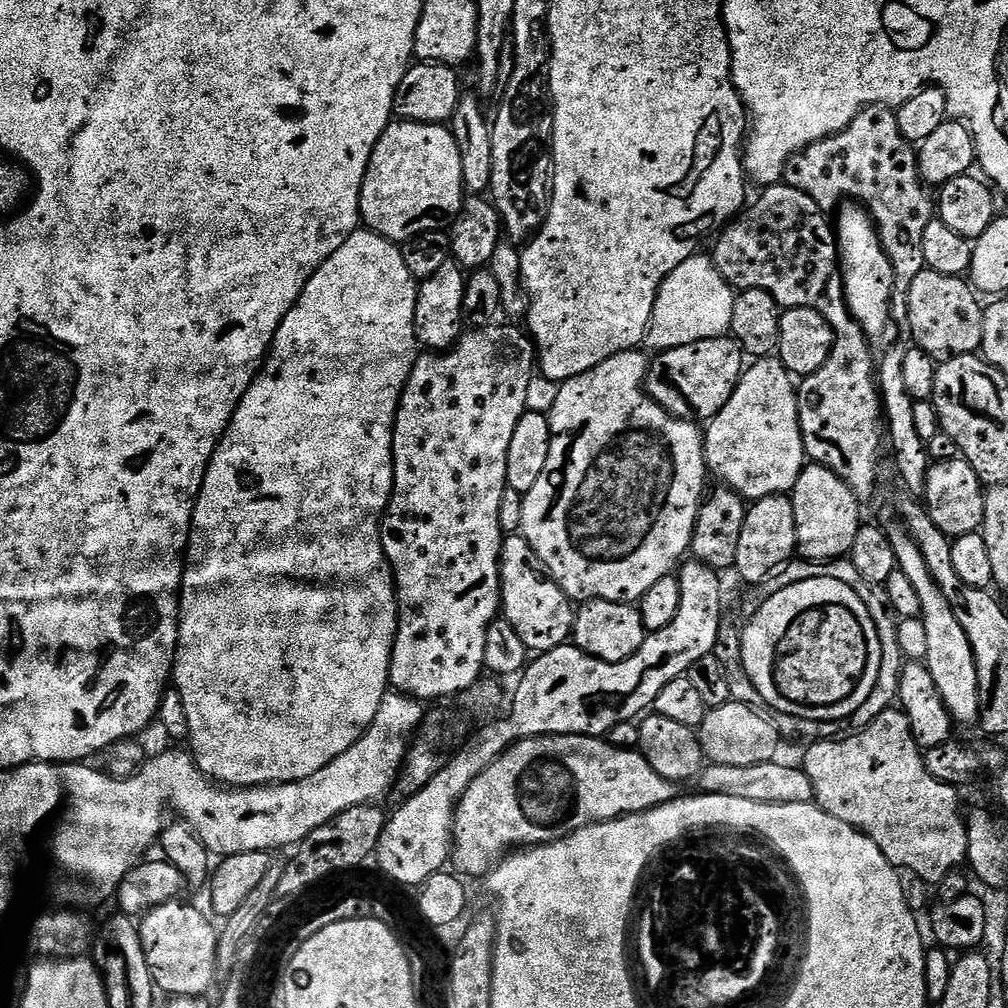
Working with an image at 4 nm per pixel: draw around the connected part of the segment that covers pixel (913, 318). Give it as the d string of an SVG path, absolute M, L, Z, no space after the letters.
M931 270L920 272L908 295L908 324L916 339L913 340L915 347L926 350L926 354L937 362L979 353L984 326L984 308L979 298L967 279Z

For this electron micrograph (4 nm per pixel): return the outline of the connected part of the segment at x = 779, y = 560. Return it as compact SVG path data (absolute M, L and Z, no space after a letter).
M781 494L755 501L748 508L744 519L742 538L738 538L738 554L734 565L735 575L739 576L745 585L757 584L793 559L795 552L796 523L791 499L787 495Z

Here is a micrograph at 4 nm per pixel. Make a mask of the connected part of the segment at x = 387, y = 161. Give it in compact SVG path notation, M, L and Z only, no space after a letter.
M393 122L372 151L362 182L360 219L387 240L405 242L455 221L465 199L460 148L451 131L444 124Z

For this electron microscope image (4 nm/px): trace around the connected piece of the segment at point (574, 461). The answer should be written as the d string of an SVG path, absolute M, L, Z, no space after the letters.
M629 350L619 352L617 356L609 356L606 362L602 362L586 374L575 376L573 380L563 381L559 385L560 393L552 404L552 412L550 411L552 441L550 458L546 458L546 470L542 470L542 478L538 478L534 490L523 493L524 505L520 532L528 539L530 546L534 546L548 575L569 598L576 602L593 598L625 602L639 601L640 597L646 594L646 590L650 590L650 586L658 582L658 578L669 575L685 559L686 553L692 546L694 522L698 518L698 510L706 495L704 479L709 479L710 476L708 463L704 460L704 434L699 423L688 418L671 416L665 408L658 406L658 402L652 400L646 391L649 367L649 357L644 357L640 350Z

